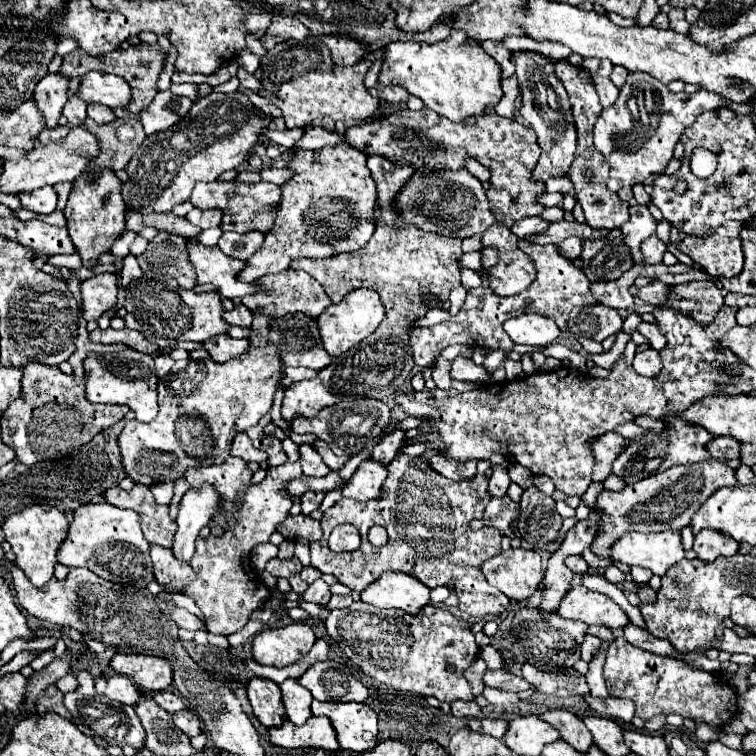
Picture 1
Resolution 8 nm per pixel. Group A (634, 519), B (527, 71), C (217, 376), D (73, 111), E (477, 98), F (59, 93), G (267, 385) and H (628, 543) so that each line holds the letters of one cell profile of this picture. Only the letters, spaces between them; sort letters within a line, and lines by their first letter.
A
B
C G
D
E
F
H

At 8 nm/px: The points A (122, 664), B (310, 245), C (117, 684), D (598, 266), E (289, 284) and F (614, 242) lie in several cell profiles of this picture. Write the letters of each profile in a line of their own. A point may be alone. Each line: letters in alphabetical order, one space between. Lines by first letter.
A
B
C
D F
E

